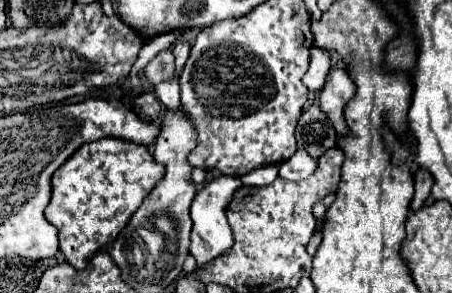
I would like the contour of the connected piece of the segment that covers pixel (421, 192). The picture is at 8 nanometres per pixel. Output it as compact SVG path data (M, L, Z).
M417 169L413 173L413 181L415 181L415 195L411 199L411 211L417 211L423 207L425 199L429 197L431 193L431 185L433 185L433 177L429 171L425 169Z

